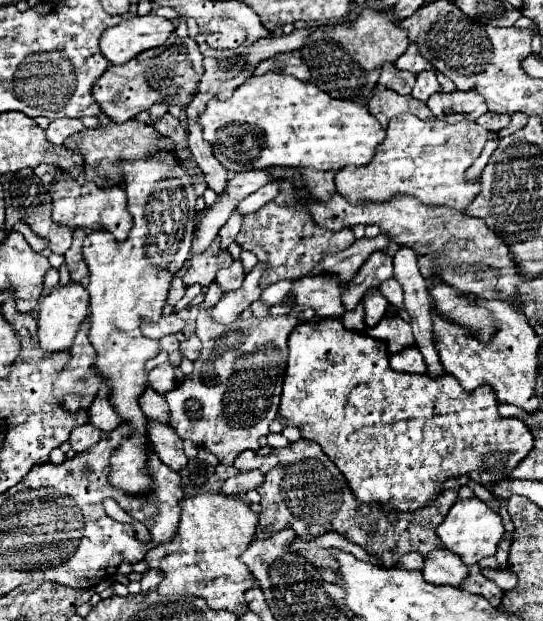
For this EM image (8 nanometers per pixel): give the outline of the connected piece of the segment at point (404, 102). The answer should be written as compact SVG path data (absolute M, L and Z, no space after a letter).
M390 89L378 91L370 101L368 101L368 111L380 121L382 127L388 125L388 121L400 113L412 113L420 117L422 121L432 121L436 119L428 105L424 101L416 101L412 95L398 95Z

